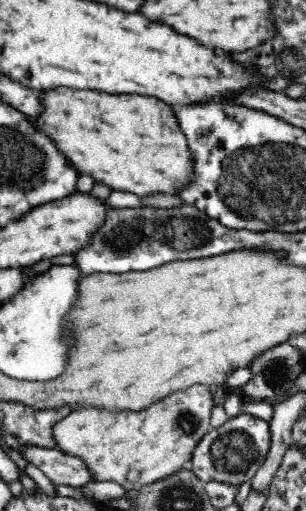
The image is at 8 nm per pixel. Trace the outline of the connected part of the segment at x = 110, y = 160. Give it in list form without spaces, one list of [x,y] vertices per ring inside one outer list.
[[[54,89],[44,97],[48,111],[46,117],[38,121],[38,127],[46,131],[58,151],[82,173],[90,175],[96,183],[104,183],[114,191],[134,193],[140,199],[154,195],[172,195],[180,197],[196,181],[194,157],[188,145],[188,139],[178,123],[172,107],[158,99],[140,97],[140,95],[108,95],[100,91],[74,91],[74,89]]]

